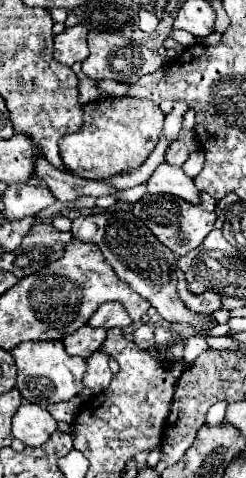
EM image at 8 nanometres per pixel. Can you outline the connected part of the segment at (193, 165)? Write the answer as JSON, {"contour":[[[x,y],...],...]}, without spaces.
{"contour":[[[200,148],[200,150],[196,150],[196,152],[192,152],[192,154],[188,156],[188,160],[184,162],[182,170],[186,172],[186,176],[194,178],[194,176],[202,170],[202,166],[204,166],[204,150]]]}

